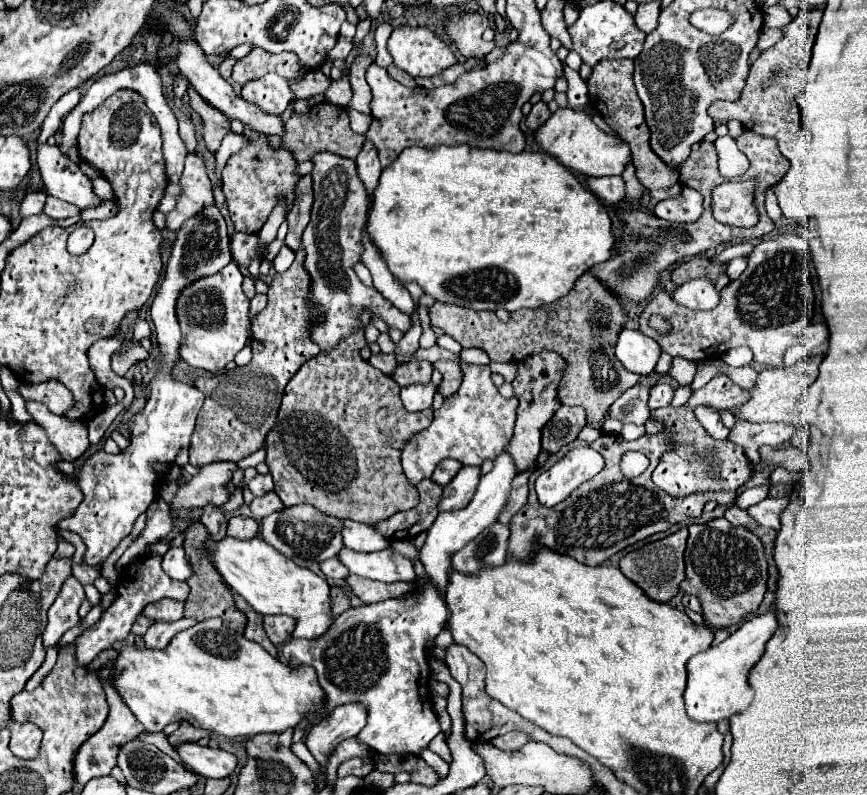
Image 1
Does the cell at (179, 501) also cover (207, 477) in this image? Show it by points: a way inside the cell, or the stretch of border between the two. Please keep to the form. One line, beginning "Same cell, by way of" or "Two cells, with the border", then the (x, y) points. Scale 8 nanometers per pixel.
Same cell, by way of (193, 488)

